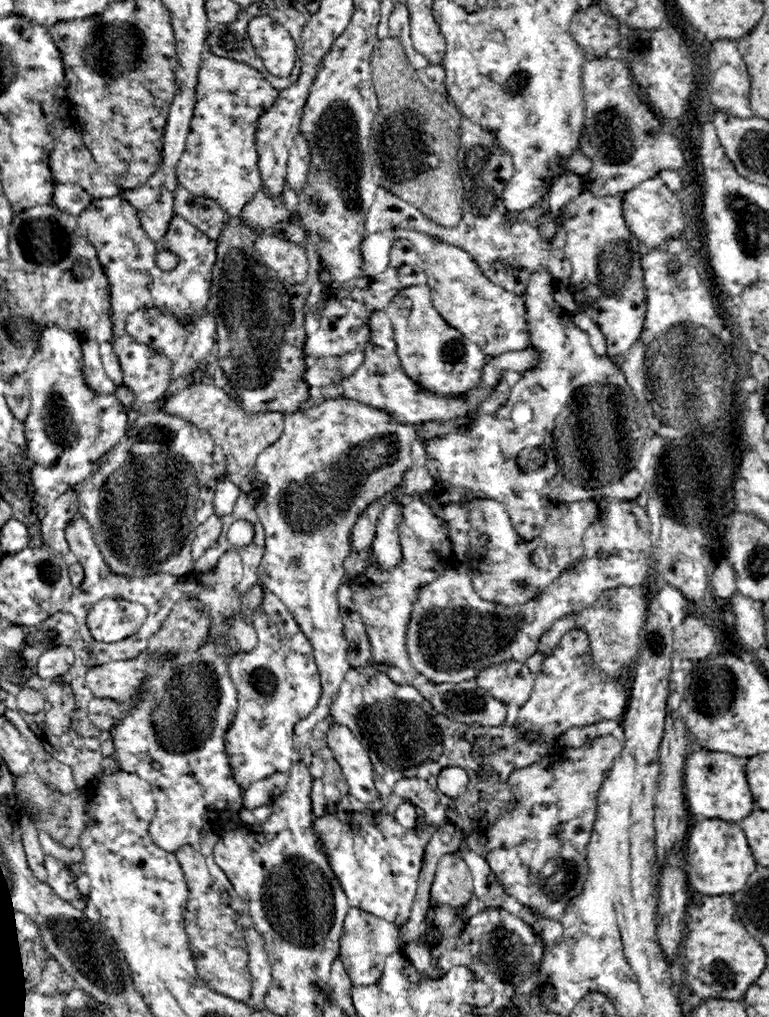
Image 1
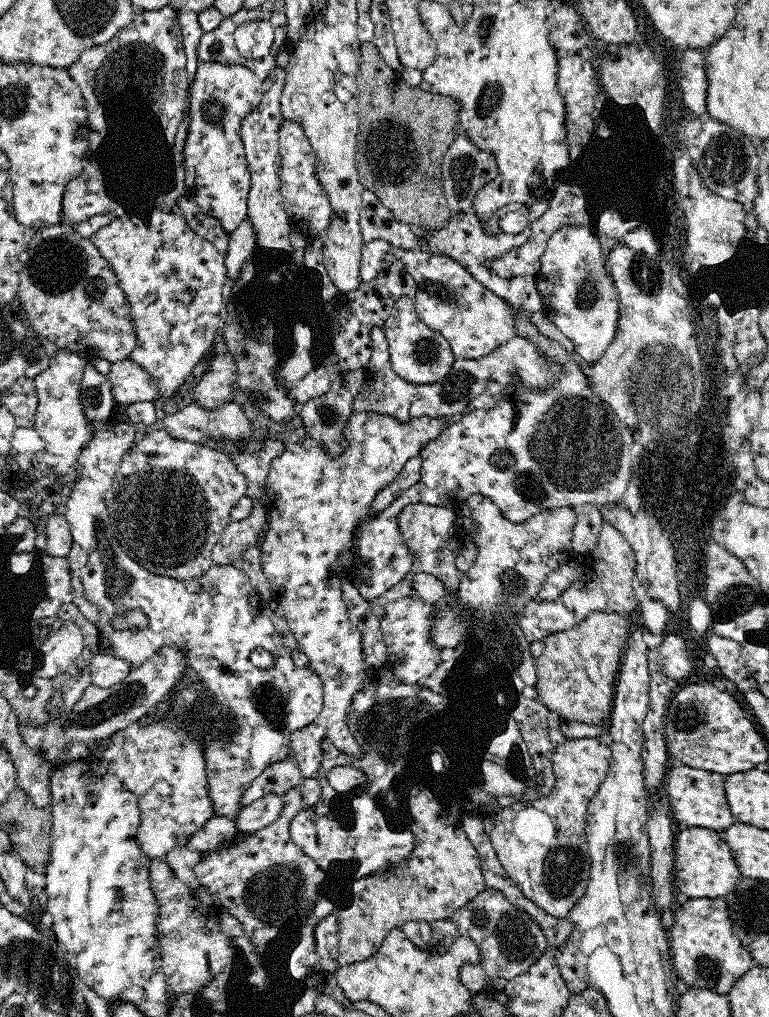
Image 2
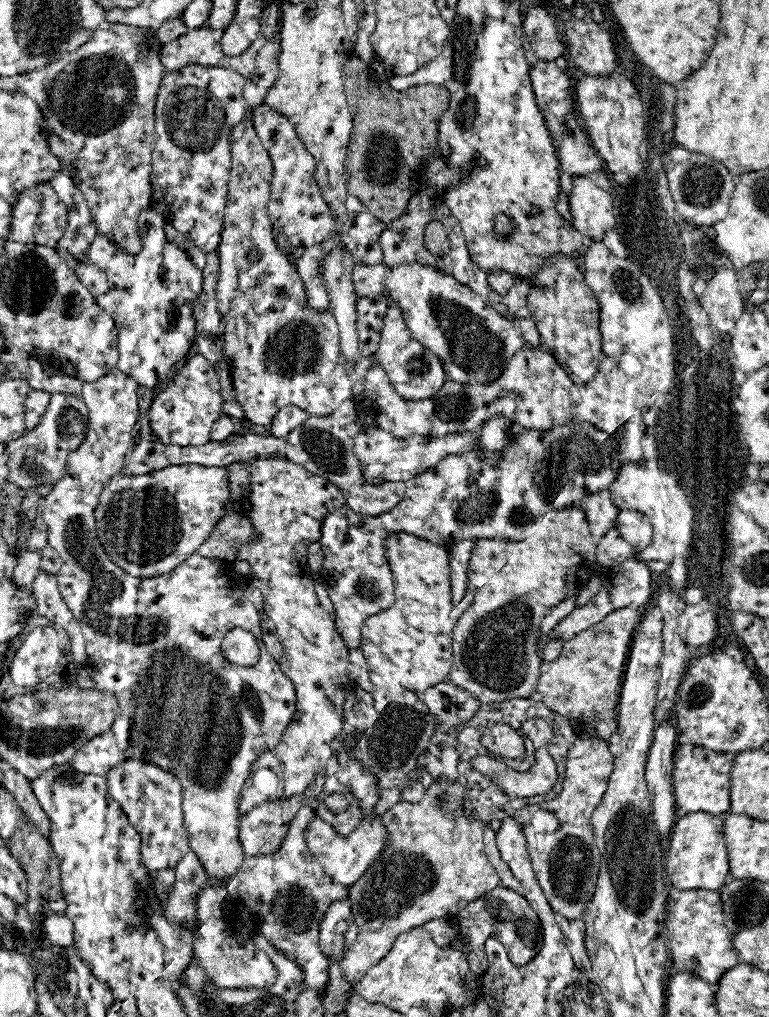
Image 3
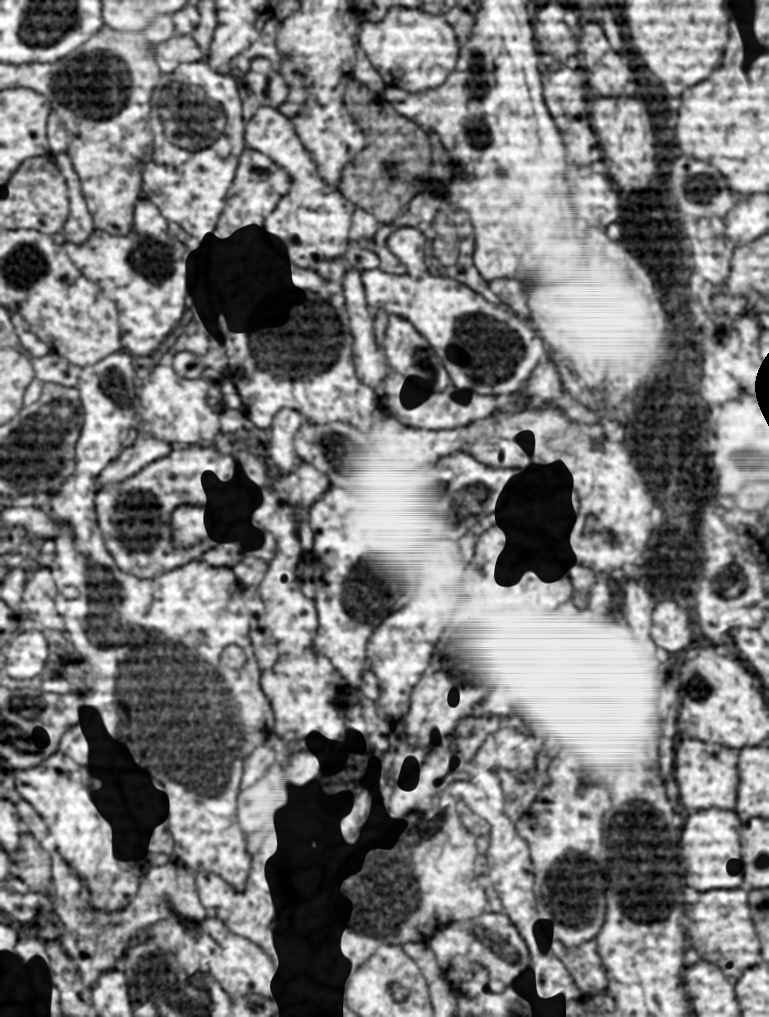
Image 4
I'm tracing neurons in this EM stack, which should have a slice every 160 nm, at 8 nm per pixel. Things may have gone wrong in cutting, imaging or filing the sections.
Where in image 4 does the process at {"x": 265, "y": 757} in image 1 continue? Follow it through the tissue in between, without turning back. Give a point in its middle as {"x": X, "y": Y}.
{"x": 157, "y": 701}

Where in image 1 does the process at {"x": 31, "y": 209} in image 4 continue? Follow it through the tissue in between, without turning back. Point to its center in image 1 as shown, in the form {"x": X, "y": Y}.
{"x": 71, "y": 162}

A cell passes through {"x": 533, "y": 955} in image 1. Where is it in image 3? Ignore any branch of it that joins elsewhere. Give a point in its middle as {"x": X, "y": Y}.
{"x": 505, "y": 913}

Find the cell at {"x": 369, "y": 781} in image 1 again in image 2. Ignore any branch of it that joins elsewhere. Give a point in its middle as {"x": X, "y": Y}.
{"x": 314, "y": 507}

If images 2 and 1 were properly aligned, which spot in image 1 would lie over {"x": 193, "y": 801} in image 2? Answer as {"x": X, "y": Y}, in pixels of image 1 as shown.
{"x": 205, "y": 796}

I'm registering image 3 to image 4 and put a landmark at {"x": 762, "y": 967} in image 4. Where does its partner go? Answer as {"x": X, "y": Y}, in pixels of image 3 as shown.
{"x": 734, "y": 968}

